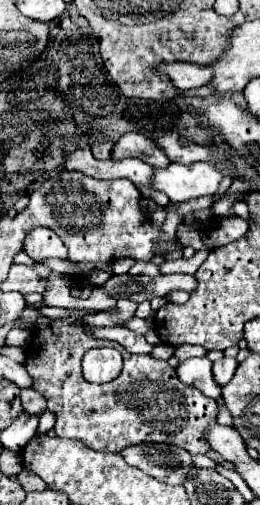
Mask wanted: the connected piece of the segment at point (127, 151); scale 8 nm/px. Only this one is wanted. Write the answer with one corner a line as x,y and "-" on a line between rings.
126,133
118,139
112,151
112,159
120,161
124,157
136,157
140,161
146,161
152,167
166,167
170,163
166,153
152,139
140,133

